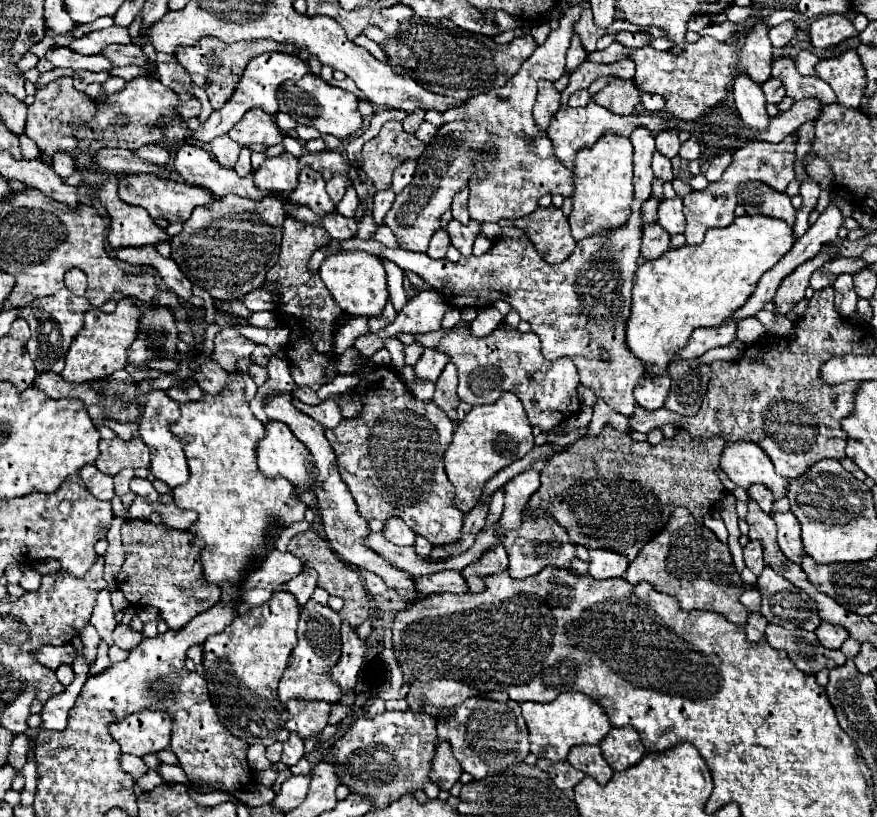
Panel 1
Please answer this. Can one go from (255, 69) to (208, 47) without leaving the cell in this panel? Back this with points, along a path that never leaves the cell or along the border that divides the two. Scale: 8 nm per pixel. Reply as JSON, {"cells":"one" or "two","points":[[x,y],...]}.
{"cells":"two","points":[[215,109],[222,108],[231,98],[231,93],[234,93],[242,77],[243,69],[252,58],[273,51],[291,53]]}

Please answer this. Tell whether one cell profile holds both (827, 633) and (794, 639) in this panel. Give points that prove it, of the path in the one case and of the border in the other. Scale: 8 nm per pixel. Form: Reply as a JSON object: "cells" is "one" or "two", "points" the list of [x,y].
{"cells":"two","points":[[814,631],[814,634],[816,634],[822,646],[831,649],[840,649]]}

